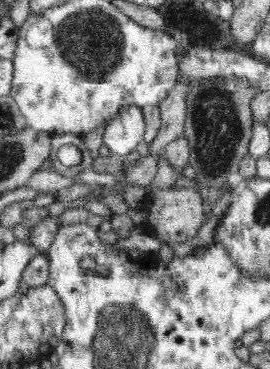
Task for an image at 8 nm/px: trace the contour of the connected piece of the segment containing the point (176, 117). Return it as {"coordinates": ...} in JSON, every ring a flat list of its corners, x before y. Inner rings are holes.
{"coordinates":[[179,78,169,96,158,104,161,125,154,140,149,142,149,155,162,155,166,146,183,134,187,115,185,102,190,91,190,87,186,87,186,83]]}

